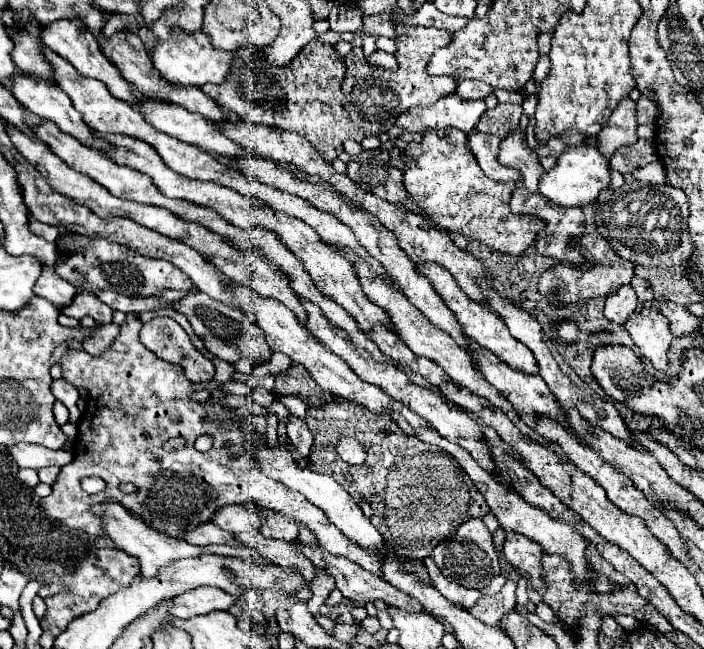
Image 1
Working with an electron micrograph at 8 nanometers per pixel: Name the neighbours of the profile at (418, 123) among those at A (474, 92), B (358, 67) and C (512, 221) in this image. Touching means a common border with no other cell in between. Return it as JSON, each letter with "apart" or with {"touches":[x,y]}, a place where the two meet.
{"A":{"touches":[466,99]},"B":{"touches":[422,107]},"C":{"touches":[447,133]}}

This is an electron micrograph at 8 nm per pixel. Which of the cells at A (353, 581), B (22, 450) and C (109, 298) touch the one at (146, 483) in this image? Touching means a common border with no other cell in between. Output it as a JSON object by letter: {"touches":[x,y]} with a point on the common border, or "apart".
{"A":{"touches":[349,560]},"B":{"touches":[69,461]},"C":{"touches":[144,311]}}

